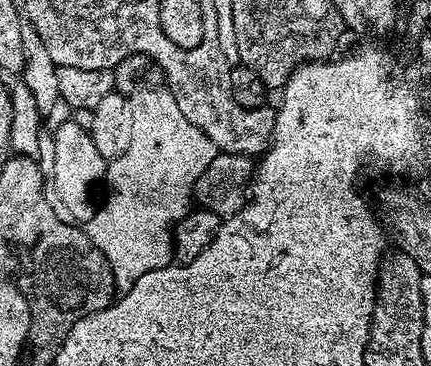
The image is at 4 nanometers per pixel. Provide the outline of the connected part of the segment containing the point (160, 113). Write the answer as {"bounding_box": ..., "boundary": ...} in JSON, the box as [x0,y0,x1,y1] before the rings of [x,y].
{"bounding_box":[84,86,218,292],"boundary":[[[150,86],[137,93],[131,100],[134,112],[134,136],[131,138],[131,144],[121,157],[116,157],[107,164],[107,196],[101,206],[94,212],[93,216],[84,223],[84,229],[92,241],[99,246],[107,258],[108,265],[111,266],[114,287],[120,292],[129,292],[131,286],[134,285],[139,278],[151,270],[165,268],[166,265],[172,263],[173,260],[173,238],[172,228],[182,220],[190,212],[193,206],[193,187],[199,178],[199,174],[203,174],[203,170],[207,170],[207,166],[211,166],[211,162],[218,154],[218,148],[215,142],[211,142],[211,138],[207,138],[207,134],[203,134],[203,130],[199,130],[199,126],[195,126],[195,122],[191,122],[183,115],[183,110],[179,110],[179,102],[173,97],[173,93],[161,86]]]}

